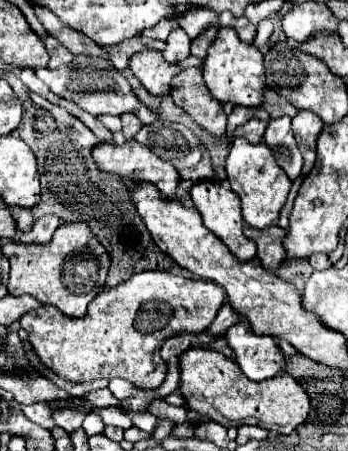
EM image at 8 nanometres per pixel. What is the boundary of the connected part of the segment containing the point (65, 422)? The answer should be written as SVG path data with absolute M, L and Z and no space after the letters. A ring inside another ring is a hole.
M68 401L68 403L62 405L62 409L54 409L54 411L52 411L54 423L56 423L58 427L66 429L68 433L76 431L76 429L82 425L84 417L86 417L86 411L78 411L78 409L72 409L72 407L76 407L76 405L74 405L72 401Z

